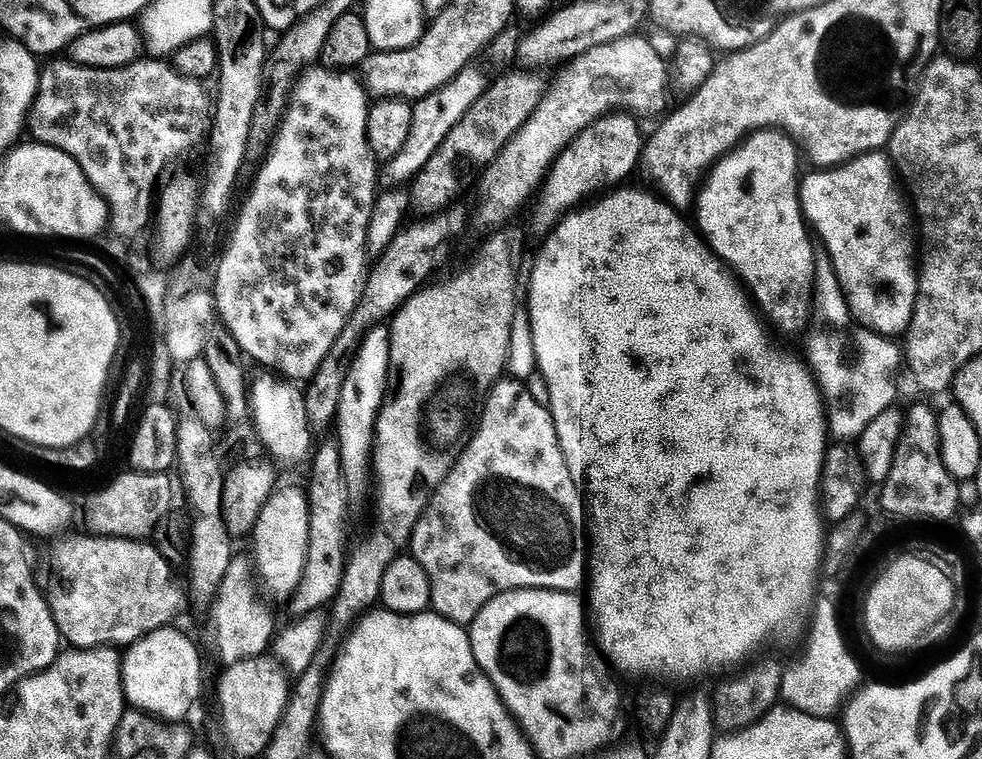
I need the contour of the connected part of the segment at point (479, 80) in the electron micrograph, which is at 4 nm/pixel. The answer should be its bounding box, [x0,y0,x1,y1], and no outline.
[391,68,488,172]

